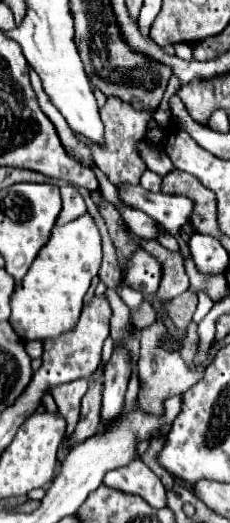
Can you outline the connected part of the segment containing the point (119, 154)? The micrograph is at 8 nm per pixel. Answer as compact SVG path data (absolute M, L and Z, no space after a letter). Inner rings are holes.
M110 97L106 105L100 107L100 117L104 123L104 145L92 145L88 137L80 137L80 141L84 141L88 149L92 149L92 159L96 161L96 165L106 173L106 177L114 185L120 185L120 183L136 185L140 175L148 169L144 159L140 157L138 143L146 141L148 123L154 119L154 113L156 109L136 109L134 105L128 105L126 101L120 101L118 97Z

